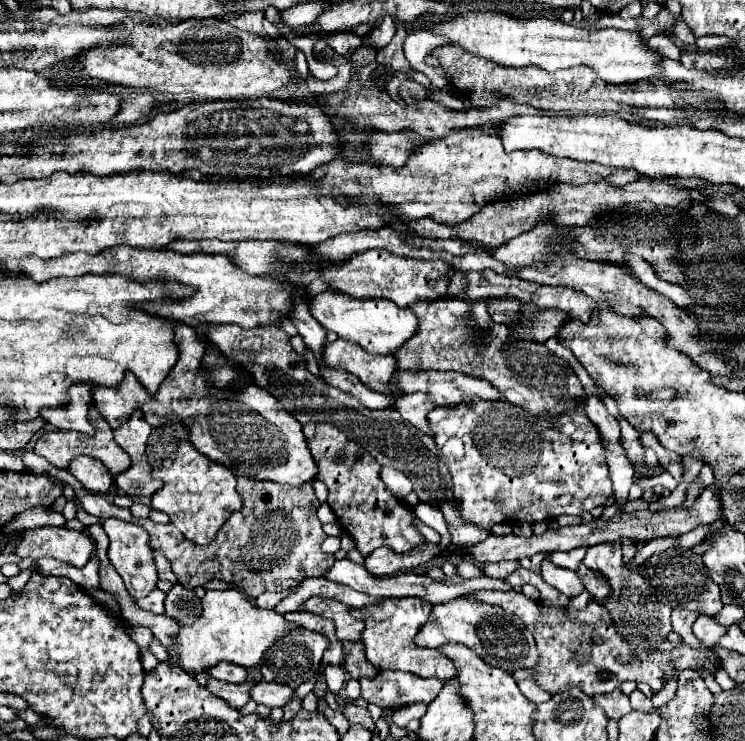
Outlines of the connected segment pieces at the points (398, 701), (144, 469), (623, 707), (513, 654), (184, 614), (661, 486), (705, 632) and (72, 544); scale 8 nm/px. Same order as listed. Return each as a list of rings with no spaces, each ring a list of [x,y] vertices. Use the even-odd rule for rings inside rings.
[[[379,671],[375,679],[359,679],[361,697],[381,709],[399,709],[411,703],[431,703],[443,683],[435,677],[423,679],[413,673]]]
[[[135,463],[135,465],[131,465],[131,469],[127,469],[125,473],[121,473],[117,477],[117,485],[127,495],[143,497],[143,495],[151,495],[155,491],[155,487],[161,483],[159,483],[159,479],[153,481],[151,469],[147,463]]]
[[[613,691],[613,693],[595,695],[595,703],[605,709],[605,713],[607,713],[609,719],[615,719],[615,721],[619,721],[625,713],[631,711],[629,697],[627,697],[623,691]]]
[[[453,599],[449,603],[435,605],[431,621],[423,625],[421,633],[415,637],[415,643],[431,649],[439,649],[447,643],[461,643],[473,649],[483,661],[487,661],[487,665],[505,669],[509,673],[523,667],[535,667],[539,663],[535,639],[523,625],[523,621],[519,621],[519,617],[515,617],[513,613],[475,599]]]
[[[173,585],[173,589],[165,597],[165,615],[175,619],[179,627],[191,625],[201,613],[201,599],[195,595],[193,589],[183,585]]]
[[[663,472],[656,477],[646,478],[642,481],[643,490],[650,488],[653,489],[658,495],[662,495],[665,488],[673,491],[677,486],[678,482],[668,472]]]
[[[699,615],[695,625],[693,625],[693,633],[707,645],[707,647],[713,647],[719,637],[723,637],[723,633],[727,631],[725,625],[717,623],[715,617],[709,617],[709,615]]]
[[[35,527],[25,529],[13,549],[19,557],[55,557],[59,561],[83,567],[95,553],[95,545],[85,531],[71,531],[67,527]]]

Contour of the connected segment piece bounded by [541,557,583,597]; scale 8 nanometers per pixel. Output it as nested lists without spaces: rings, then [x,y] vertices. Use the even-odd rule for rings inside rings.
[[[549,557],[543,559],[541,563],[541,577],[555,589],[559,589],[561,593],[565,593],[567,597],[575,597],[583,591],[583,581],[579,579],[579,575],[571,569],[563,569],[557,567],[549,561]]]

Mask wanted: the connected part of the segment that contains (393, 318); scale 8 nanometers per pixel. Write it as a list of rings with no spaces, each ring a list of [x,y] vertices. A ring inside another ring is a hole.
[[[325,291],[309,299],[309,311],[327,331],[337,333],[339,339],[353,341],[361,345],[365,351],[379,355],[393,353],[399,345],[403,345],[409,337],[413,337],[417,329],[417,319],[411,311],[401,309],[395,303],[383,299],[361,301],[361,299],[351,299],[343,293]]]

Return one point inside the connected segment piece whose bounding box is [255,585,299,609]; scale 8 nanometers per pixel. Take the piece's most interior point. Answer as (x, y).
(267, 600)

